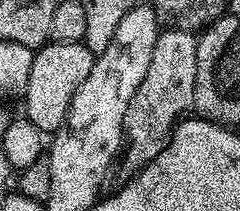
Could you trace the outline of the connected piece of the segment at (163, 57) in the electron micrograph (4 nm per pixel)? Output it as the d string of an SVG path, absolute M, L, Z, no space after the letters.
M169 28L161 31L154 42L154 54L150 54L150 67L146 78L134 90L130 106L124 115L124 139L120 153L110 162L100 183L101 193L111 194L133 180L158 154L162 154L173 128L192 108L194 78L196 77L196 41L191 31Z

